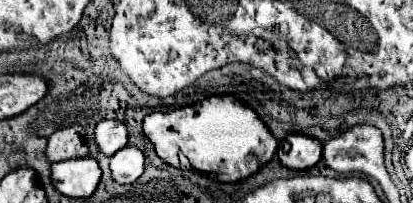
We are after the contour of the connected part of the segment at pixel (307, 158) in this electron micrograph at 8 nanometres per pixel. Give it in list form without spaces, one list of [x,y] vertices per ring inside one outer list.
[[[287,134],[287,138],[279,142],[277,156],[287,168],[307,170],[321,160],[321,148],[323,144],[317,138],[305,134]]]

